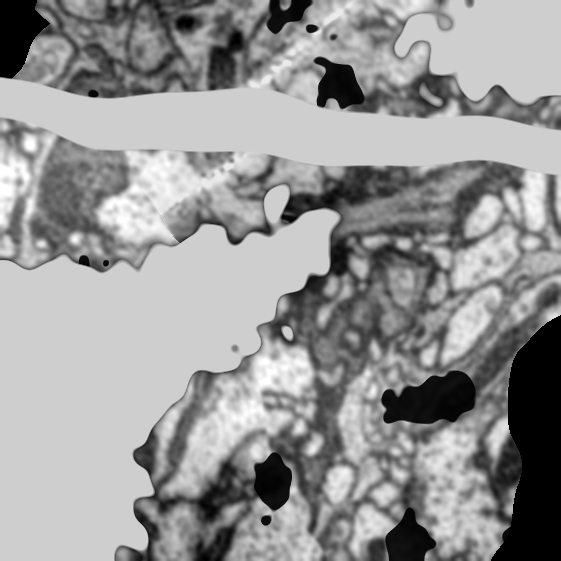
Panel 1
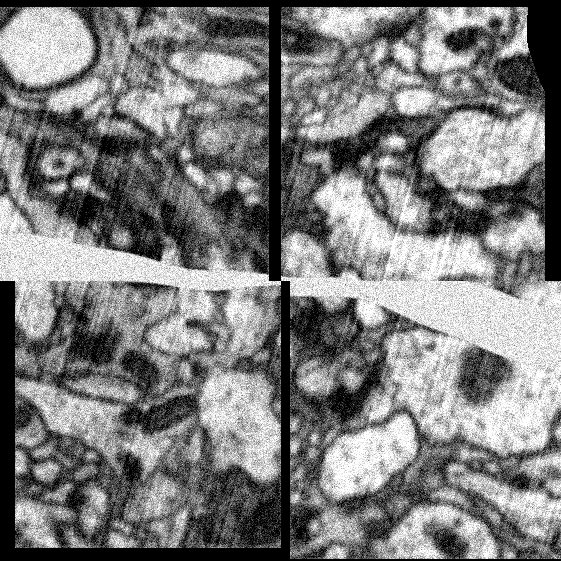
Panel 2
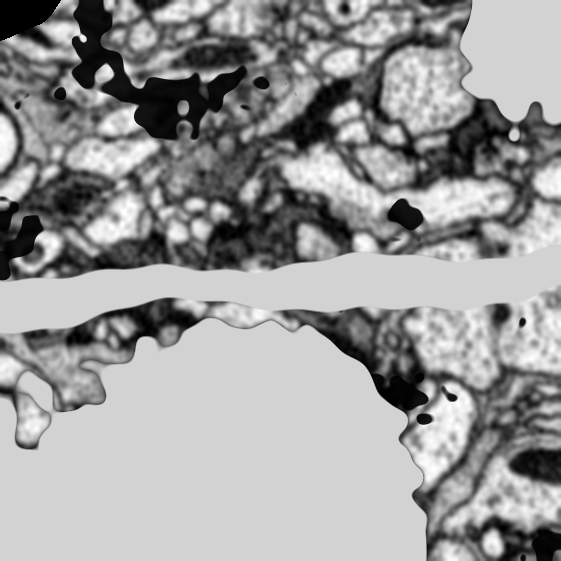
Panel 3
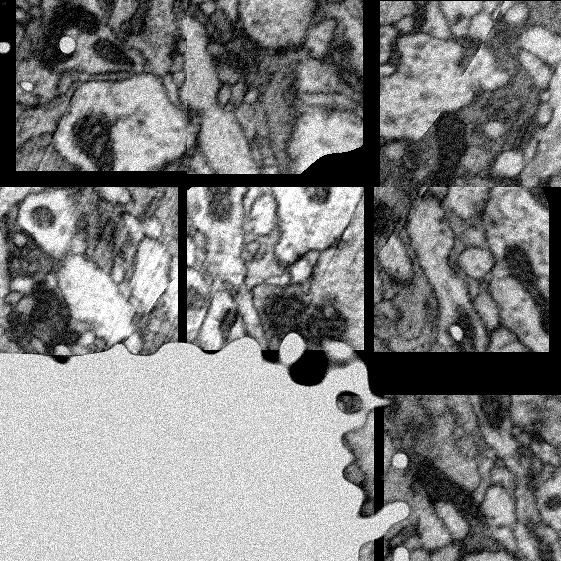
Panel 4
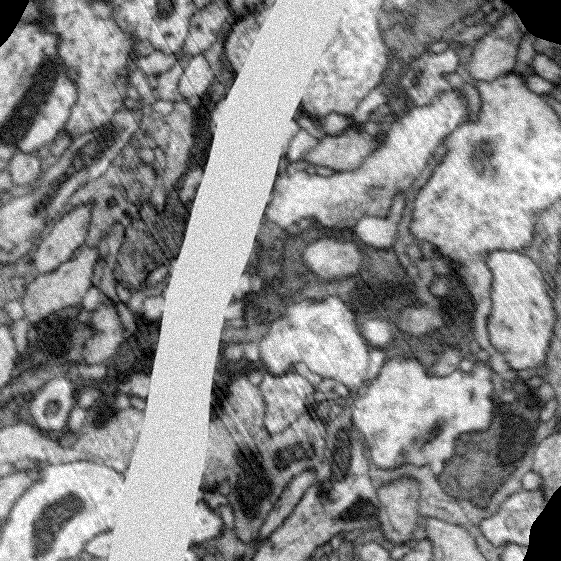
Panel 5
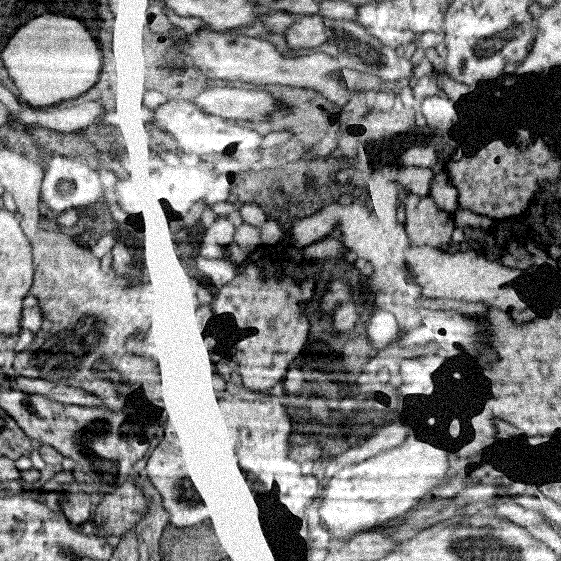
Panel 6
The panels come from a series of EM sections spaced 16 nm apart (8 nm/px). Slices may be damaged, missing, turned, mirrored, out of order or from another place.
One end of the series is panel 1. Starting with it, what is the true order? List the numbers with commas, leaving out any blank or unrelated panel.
1, 2, 5, 3, 6, 4

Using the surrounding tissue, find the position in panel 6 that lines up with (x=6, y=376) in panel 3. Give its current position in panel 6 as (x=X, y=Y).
(x=1, y=239)

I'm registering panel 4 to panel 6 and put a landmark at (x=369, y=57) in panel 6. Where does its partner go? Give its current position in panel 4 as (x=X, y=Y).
(x=488, y=406)

